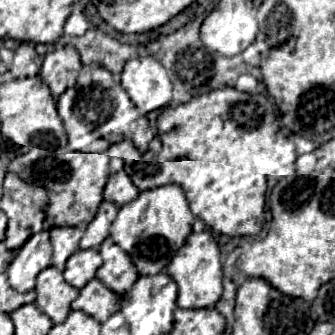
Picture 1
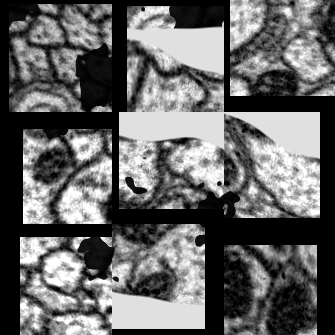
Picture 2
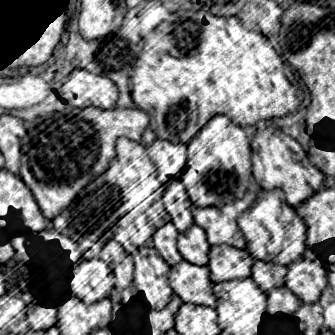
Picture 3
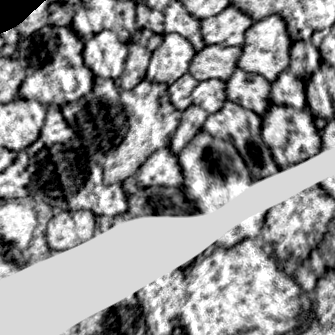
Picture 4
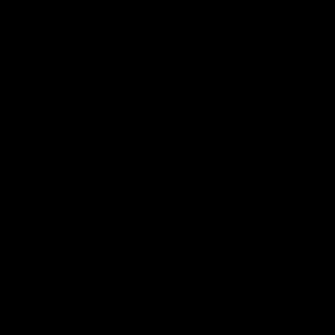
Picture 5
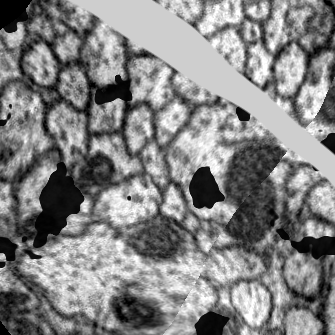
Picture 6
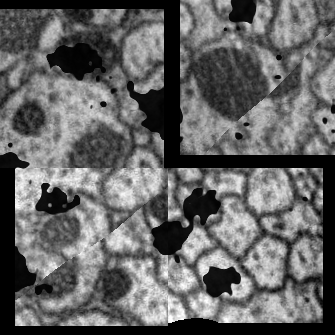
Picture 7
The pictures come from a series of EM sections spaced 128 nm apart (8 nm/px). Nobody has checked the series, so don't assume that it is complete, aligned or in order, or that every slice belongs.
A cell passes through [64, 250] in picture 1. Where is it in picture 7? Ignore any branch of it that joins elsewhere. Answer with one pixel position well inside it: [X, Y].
[220, 183]

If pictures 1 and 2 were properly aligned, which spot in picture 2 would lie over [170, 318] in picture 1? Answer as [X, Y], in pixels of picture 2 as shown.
[160, 58]

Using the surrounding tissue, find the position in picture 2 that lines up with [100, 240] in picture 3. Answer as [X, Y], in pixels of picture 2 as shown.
[25, 287]

